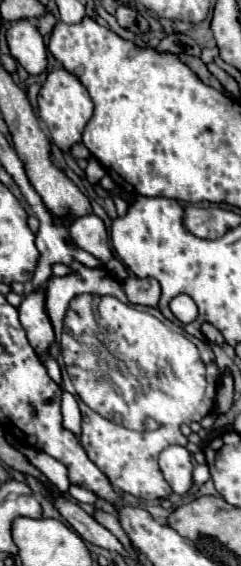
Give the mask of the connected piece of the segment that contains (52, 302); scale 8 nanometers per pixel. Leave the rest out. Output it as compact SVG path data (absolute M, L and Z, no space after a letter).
M80 262L70 264L72 272L64 278L52 278L46 284L46 310L56 332L62 332L62 320L68 310L68 304L78 294L98 294L98 296L116 296L122 302L128 302L122 284L114 280L104 268L86 268Z

